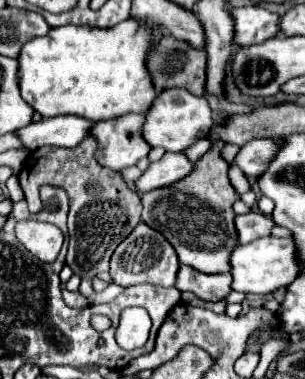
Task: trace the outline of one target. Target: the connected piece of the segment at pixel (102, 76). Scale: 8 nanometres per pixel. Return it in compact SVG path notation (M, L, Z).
M132 18L116 24L114 28L90 28L90 26L74 26L74 24L50 28L46 36L36 36L28 40L16 58L20 94L42 116L76 114L90 122L100 122L130 112L146 114L148 106L156 98L156 92L152 90L152 82L146 70L146 50L152 40L158 40L164 34L166 34L164 30L140 26Z

